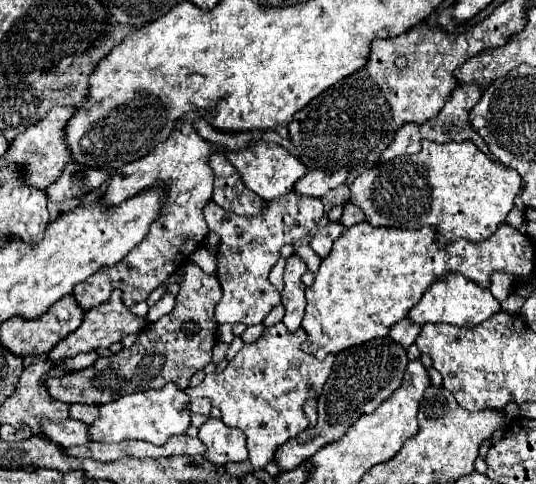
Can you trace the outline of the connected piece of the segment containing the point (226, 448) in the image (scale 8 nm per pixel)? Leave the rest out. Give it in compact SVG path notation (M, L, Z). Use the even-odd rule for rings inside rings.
M208 418L198 430L198 438L206 446L206 460L212 464L224 466L228 462L242 462L248 458L244 432L224 426L218 418Z

